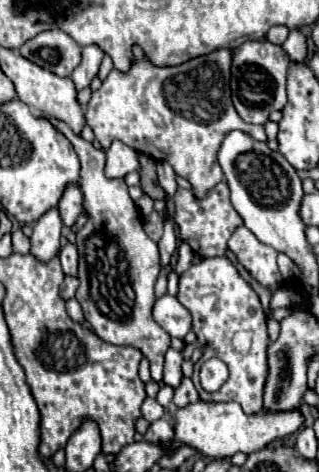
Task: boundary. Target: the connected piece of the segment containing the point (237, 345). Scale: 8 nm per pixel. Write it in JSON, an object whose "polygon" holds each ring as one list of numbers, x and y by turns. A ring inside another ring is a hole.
{"polygon":[[209,256,193,264,179,276,177,300,193,316,193,332,197,340,181,350,185,360,191,360,195,348,203,346,203,356,193,364,193,384,205,402,239,402,245,414,255,414,263,408,263,384,267,380,267,316,259,296,245,282,227,256],[209,358,219,358,229,368,227,382,217,392,205,392,199,384,201,364]]}

